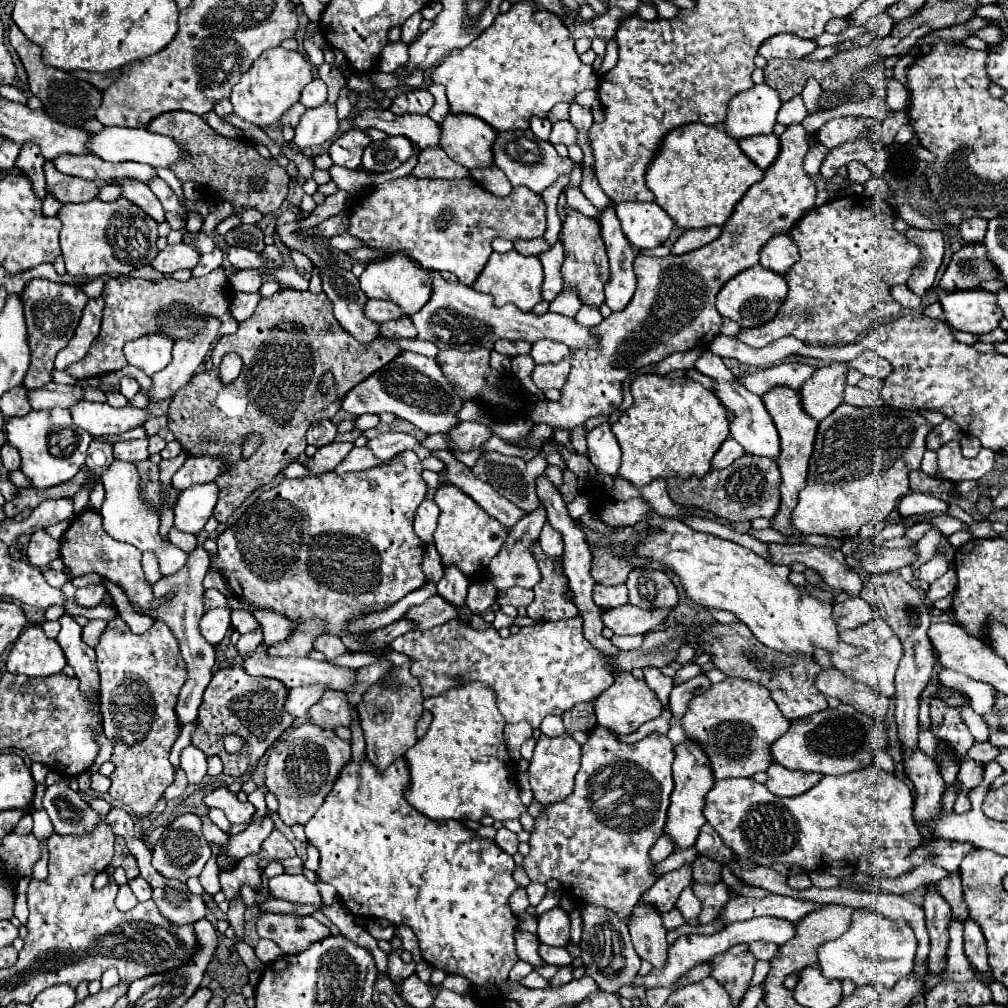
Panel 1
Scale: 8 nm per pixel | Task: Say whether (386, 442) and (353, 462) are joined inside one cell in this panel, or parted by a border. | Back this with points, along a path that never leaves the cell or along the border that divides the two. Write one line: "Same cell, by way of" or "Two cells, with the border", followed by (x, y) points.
Two cells, with the border (367, 446), (379, 459), (390, 459), (393, 457), (395, 458)

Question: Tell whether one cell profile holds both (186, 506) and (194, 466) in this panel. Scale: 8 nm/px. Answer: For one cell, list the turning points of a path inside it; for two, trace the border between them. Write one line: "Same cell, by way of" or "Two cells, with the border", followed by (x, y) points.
Two cells, with the border (180, 492), (187, 490), (189, 487), (192, 487), (193, 485), (201, 483), (210, 483), (211, 481), (215, 480)

